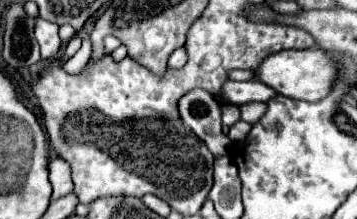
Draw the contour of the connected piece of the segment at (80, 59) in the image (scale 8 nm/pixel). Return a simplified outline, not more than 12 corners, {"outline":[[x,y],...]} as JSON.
{"outline":[[90,39],[63,65],[69,74],[79,74],[91,57]]}

